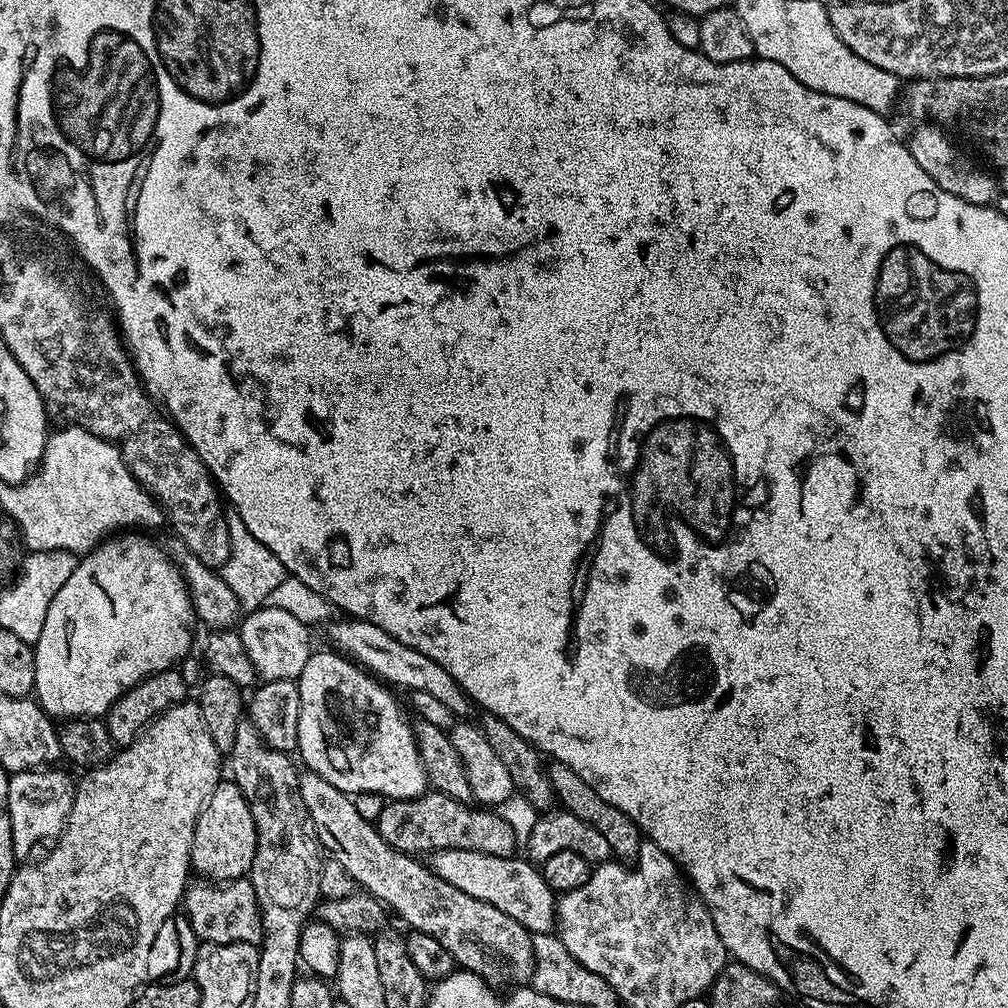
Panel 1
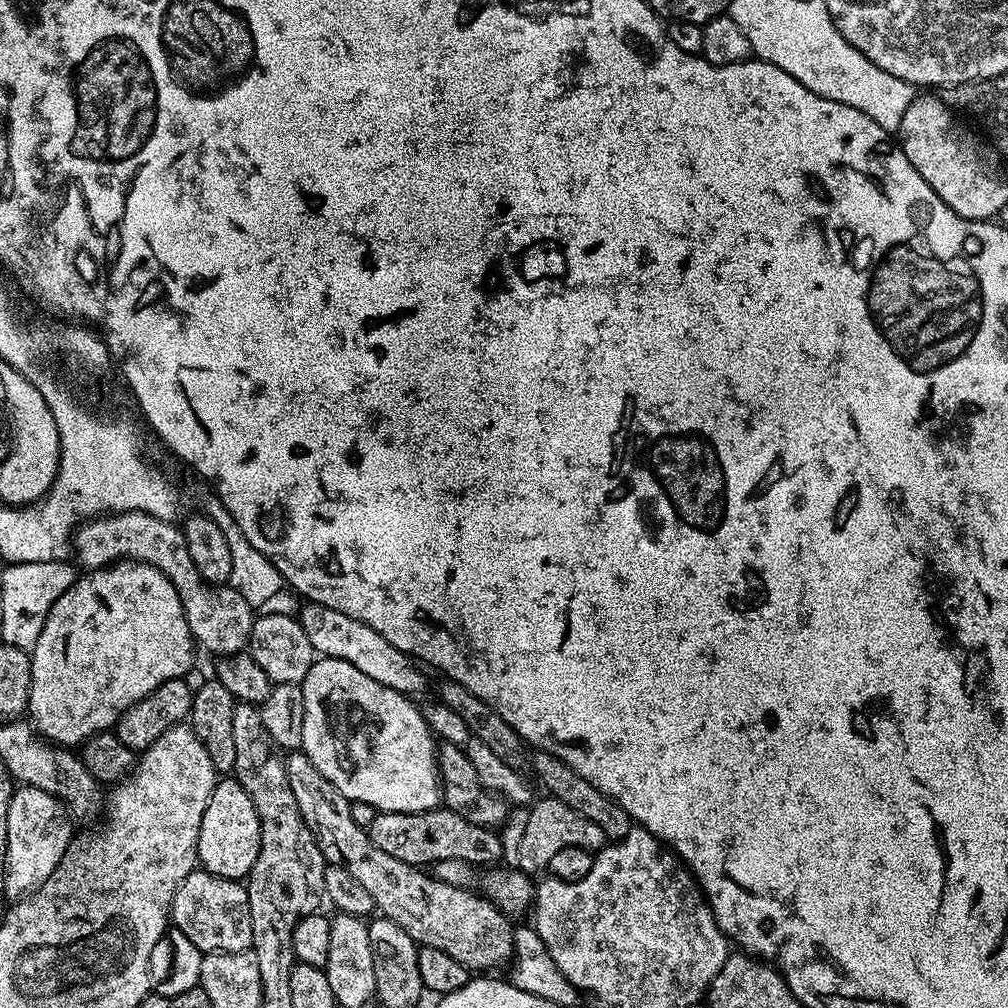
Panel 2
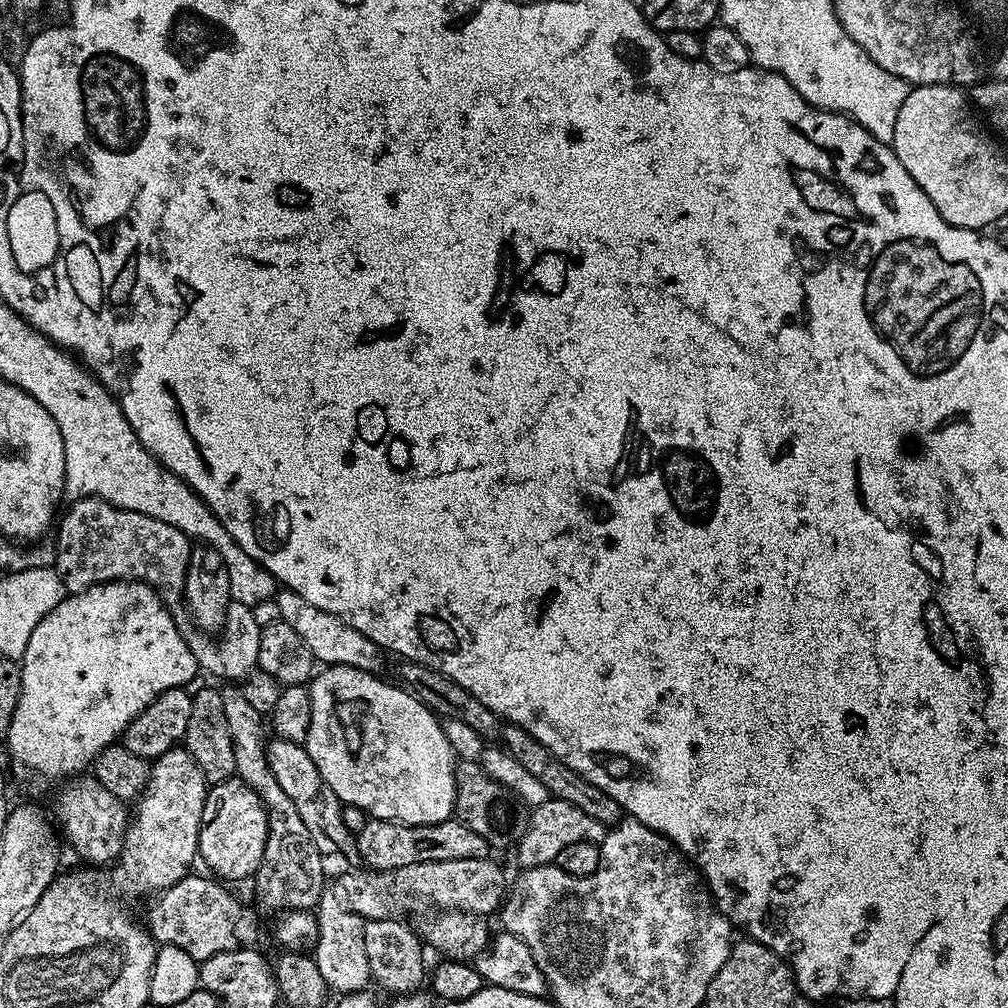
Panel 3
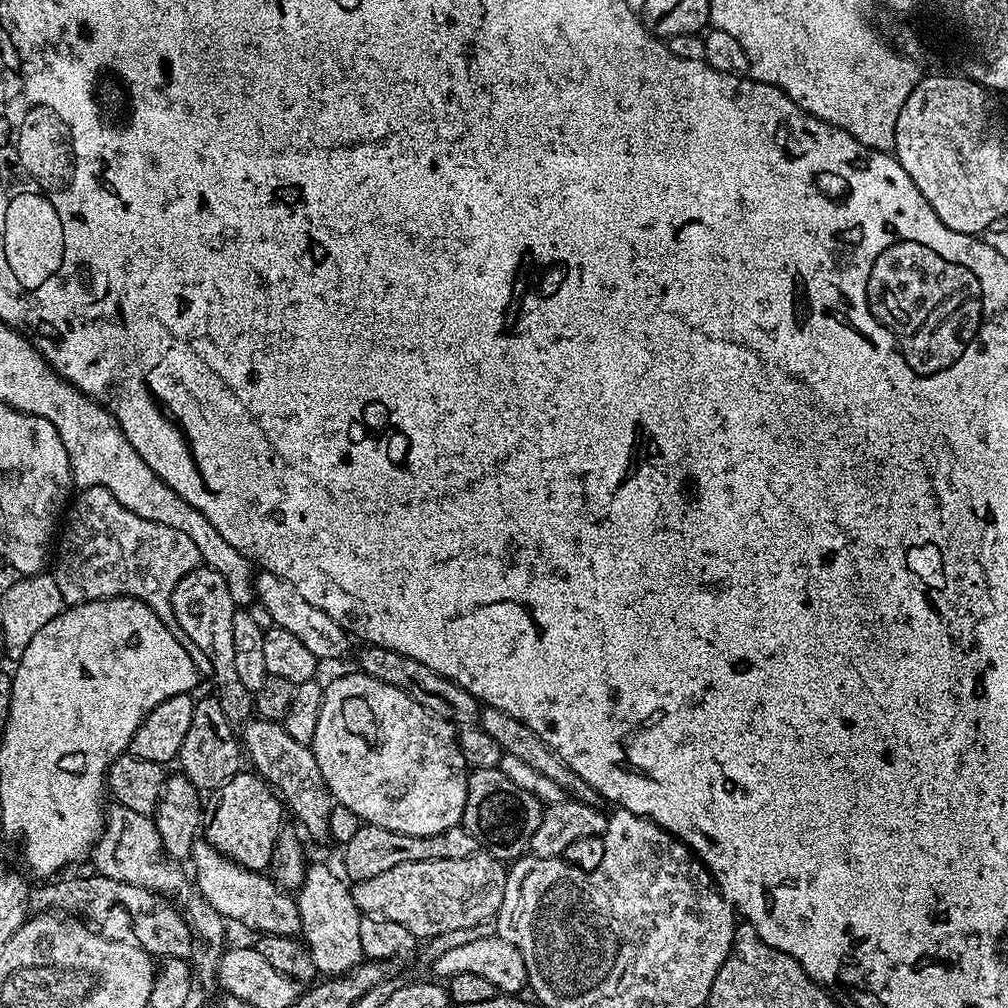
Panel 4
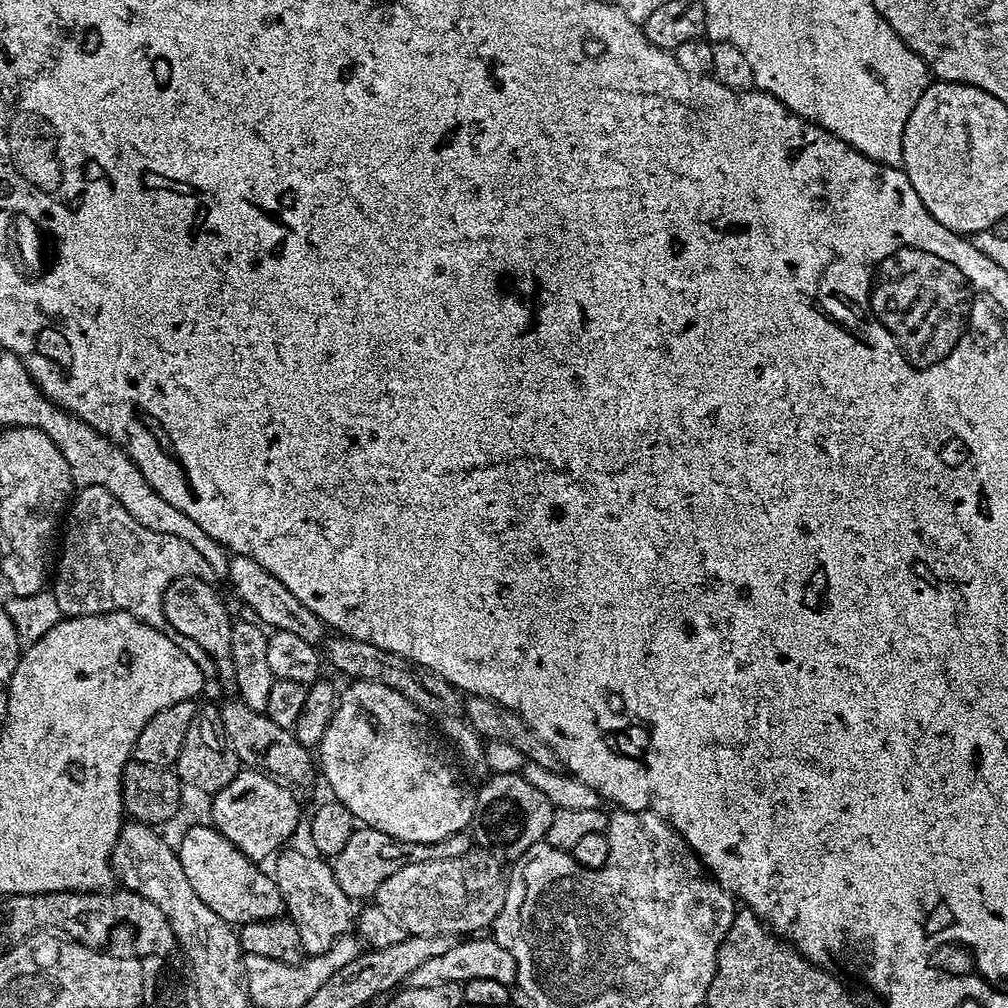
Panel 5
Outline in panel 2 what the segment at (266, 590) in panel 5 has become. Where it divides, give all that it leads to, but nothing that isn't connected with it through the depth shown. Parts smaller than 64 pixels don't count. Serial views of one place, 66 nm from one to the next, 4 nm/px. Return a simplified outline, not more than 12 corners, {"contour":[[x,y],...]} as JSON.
{"contour":[[308,602],[298,619],[317,657],[407,696],[425,688],[378,630]]}

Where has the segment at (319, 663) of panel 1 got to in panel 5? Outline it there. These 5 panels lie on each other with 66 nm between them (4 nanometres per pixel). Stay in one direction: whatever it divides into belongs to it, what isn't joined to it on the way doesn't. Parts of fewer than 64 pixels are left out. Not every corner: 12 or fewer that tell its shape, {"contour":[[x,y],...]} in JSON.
{"contour":[[354,680],[318,768],[361,825],[468,832],[473,789],[398,690]]}

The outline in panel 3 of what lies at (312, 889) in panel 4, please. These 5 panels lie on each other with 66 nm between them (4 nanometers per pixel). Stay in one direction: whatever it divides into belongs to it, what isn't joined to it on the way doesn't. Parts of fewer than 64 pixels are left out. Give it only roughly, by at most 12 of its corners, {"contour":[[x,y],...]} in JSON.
{"contour":[[334,894],[314,911],[314,959],[336,994],[367,989],[365,920]]}

